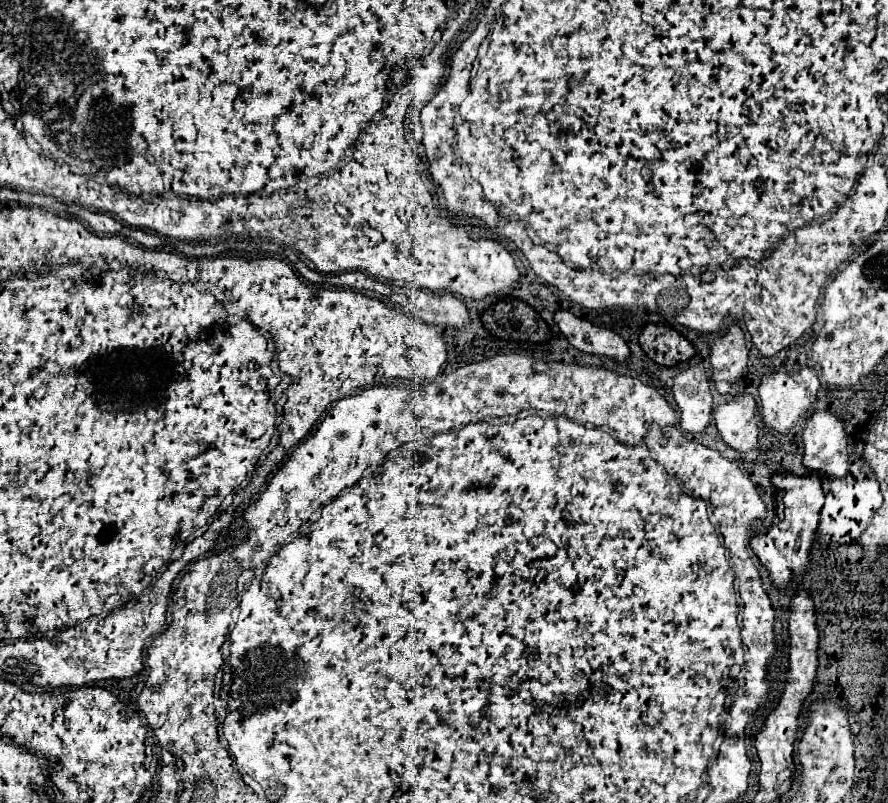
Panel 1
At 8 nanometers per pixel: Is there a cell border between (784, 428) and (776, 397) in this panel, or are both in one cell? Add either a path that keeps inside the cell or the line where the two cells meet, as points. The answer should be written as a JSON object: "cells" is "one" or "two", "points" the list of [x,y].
{"cells":"one","points":[[782,403]]}

